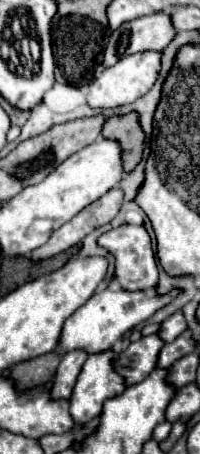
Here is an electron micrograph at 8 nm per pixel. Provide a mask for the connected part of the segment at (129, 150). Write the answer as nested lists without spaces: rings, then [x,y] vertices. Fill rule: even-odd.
[[[129,113],[107,119],[101,135],[105,139],[113,139],[119,143],[123,171],[133,171],[135,165],[141,161],[143,141],[145,141],[145,135],[137,123],[137,115]]]

